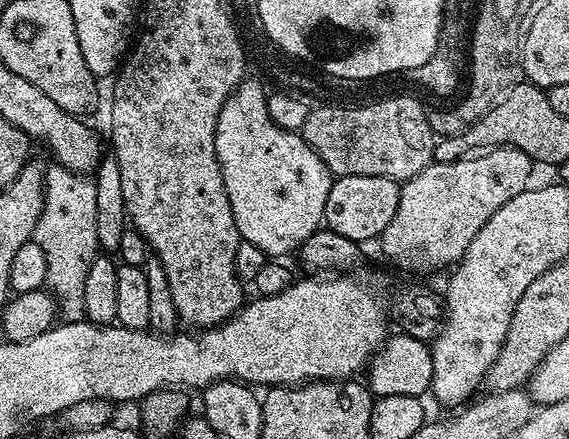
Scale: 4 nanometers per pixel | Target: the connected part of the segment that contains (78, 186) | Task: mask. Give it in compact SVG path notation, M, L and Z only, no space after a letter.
M53 163L44 169L44 205L38 218L36 235L42 254L46 254L44 283L56 301L58 316L64 322L80 322L85 319L82 290L86 290L86 273L90 262L98 255L98 230L94 226L96 185L87 175L72 172Z

